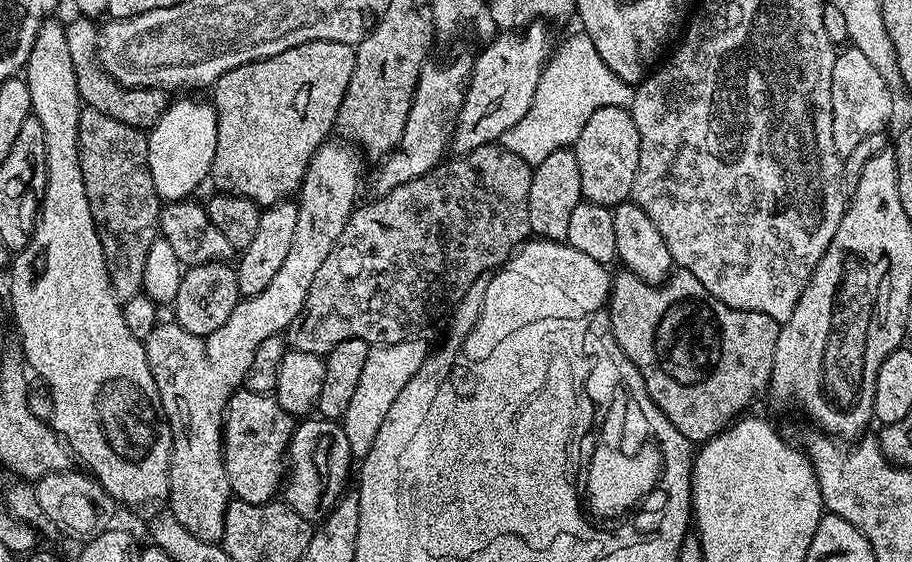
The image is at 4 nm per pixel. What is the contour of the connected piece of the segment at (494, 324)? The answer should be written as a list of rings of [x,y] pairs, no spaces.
[[[529,238],[520,245],[519,249],[512,253],[512,257],[502,265],[499,270],[491,273],[490,279],[485,286],[485,301],[482,305],[481,316],[477,324],[469,332],[464,340],[462,356],[465,361],[473,365],[479,365],[483,361],[480,356],[487,356],[508,336],[508,332],[517,332],[522,326],[530,322],[541,321],[544,318],[582,319],[595,315],[608,303],[612,291],[612,276],[605,265],[594,262],[587,254],[574,250],[566,242],[559,240],[542,240]]]

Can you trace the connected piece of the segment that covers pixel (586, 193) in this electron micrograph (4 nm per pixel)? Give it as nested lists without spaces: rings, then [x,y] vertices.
[[[602,106],[602,110],[594,110],[594,114],[590,114],[582,134],[578,134],[574,151],[578,158],[578,174],[582,178],[583,199],[613,209],[631,197],[634,174],[638,174],[640,139],[638,138],[638,126],[634,126],[634,118],[628,108]]]

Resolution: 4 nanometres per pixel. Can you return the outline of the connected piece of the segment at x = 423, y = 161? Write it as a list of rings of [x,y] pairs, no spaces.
[[[456,56],[453,60],[436,60],[425,62],[416,83],[416,93],[410,106],[410,114],[406,118],[406,130],[402,130],[402,138],[398,147],[392,149],[387,156],[379,161],[376,173],[372,176],[372,188],[377,197],[385,196],[390,190],[402,186],[419,176],[426,176],[435,172],[436,168],[445,159],[444,151],[449,151],[452,143],[452,131],[468,89],[468,79],[472,76],[473,61],[464,56]]]

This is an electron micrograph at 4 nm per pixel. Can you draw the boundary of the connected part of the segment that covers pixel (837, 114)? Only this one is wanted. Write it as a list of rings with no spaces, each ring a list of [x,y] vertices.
[[[848,46],[837,51],[830,78],[830,102],[834,118],[834,146],[841,157],[847,158],[862,138],[870,138],[870,134],[887,129],[892,120],[892,96],[894,92],[888,87],[886,78],[878,74],[875,66],[862,55],[862,50]]]

